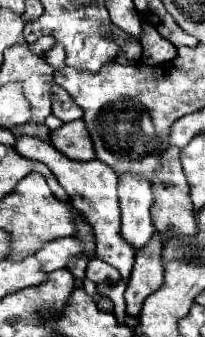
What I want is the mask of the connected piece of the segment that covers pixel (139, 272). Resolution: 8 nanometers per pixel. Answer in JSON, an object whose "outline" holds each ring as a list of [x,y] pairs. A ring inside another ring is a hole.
{"outline":[[[157,234],[149,240],[149,246],[135,254],[135,266],[131,270],[131,280],[125,292],[127,316],[135,318],[149,294],[153,294],[163,284],[163,262],[161,262],[161,240]]]}

